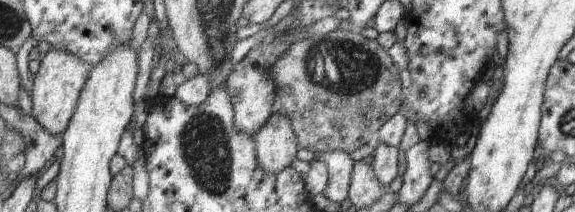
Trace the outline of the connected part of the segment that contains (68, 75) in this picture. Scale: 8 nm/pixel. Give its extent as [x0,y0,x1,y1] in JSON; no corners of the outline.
[31,50,91,135]

